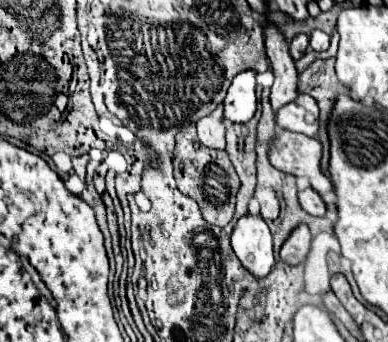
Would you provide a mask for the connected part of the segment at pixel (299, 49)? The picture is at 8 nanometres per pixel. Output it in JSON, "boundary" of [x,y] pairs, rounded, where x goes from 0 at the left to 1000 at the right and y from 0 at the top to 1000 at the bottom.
{"boundary":[[[768,99],[758,105],[758,117],[747,123],[747,164],[758,175],[773,175],[794,146],[794,105],[789,99]]]}

